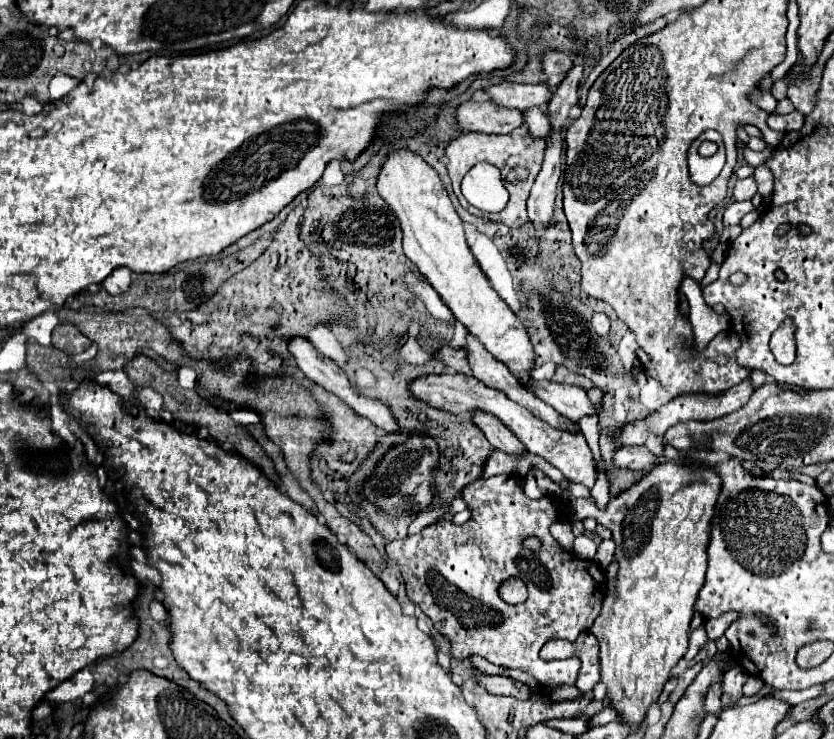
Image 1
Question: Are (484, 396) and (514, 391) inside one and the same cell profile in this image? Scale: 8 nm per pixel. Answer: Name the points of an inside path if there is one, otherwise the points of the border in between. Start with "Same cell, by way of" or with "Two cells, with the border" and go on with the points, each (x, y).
Two cells, with the border (471, 375), (474, 375), (484, 384), (501, 390), (510, 400), (517, 402), (520, 406), (524, 406), (533, 415), (536, 415), (536, 418), (542, 420)

